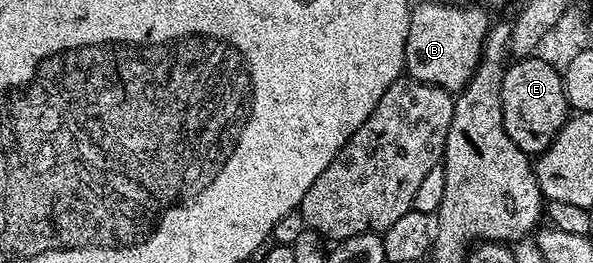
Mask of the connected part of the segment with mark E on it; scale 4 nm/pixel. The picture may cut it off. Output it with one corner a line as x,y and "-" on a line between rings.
540,56
512,61
501,84
501,112
505,132
528,156
545,153
557,132
567,123
569,107
563,76

